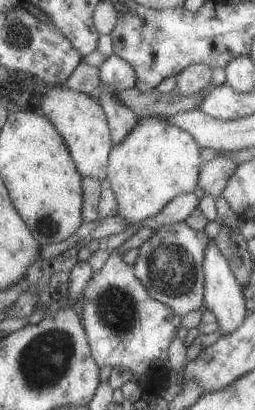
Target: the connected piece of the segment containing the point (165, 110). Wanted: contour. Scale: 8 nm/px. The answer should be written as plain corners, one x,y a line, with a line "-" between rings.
209,83
203,89
203,92
197,91
197,93
186,96
183,93
179,93
178,88
162,94
156,89
149,91
149,93
143,93
135,87
117,92
117,97
119,97
118,100
123,105
133,109
139,118
147,117
147,115
151,115
151,117
155,117
155,115
171,117
171,115
177,115
177,113
199,109
203,93
211,91
211,89
215,89
215,84

